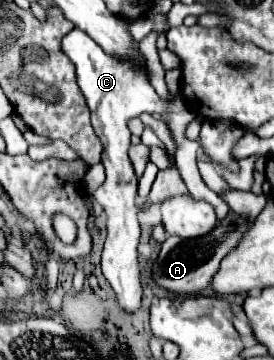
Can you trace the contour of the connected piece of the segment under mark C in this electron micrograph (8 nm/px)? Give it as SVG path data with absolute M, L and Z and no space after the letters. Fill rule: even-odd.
M74 27L68 35L64 35L62 51L76 65L78 85L80 85L80 89L86 97L86 103L92 111L92 127L104 145L102 163L106 167L106 181L94 193L94 199L102 205L102 209L108 217L108 237L106 237L104 251L102 251L102 273L108 279L108 283L112 285L112 289L116 291L120 305L126 311L134 313L140 307L142 283L140 283L138 249L136 249L138 239L140 239L138 207L136 207L136 183L138 181L136 181L136 175L134 175L134 169L132 169L132 163L128 157L128 147L130 147L130 131L126 127L128 119L138 117L140 113L162 115L162 119L166 121L166 125L172 133L172 139L176 143L176 153L178 155L182 153L182 157L176 157L176 167L178 167L190 195L194 199L208 201L214 207L218 221L222 221L226 215L230 215L230 207L214 191L210 191L206 187L206 183L202 181L202 177L198 173L196 153L198 153L200 143L190 141L184 135L186 125L196 117L196 113L190 111L190 107L186 105L186 101L180 95L170 101L162 101L162 97L158 97L158 93L154 91L154 87L150 85L150 81L144 73L134 71L130 63L124 63L124 61L104 53L102 47L90 35L82 33L78 27Z

